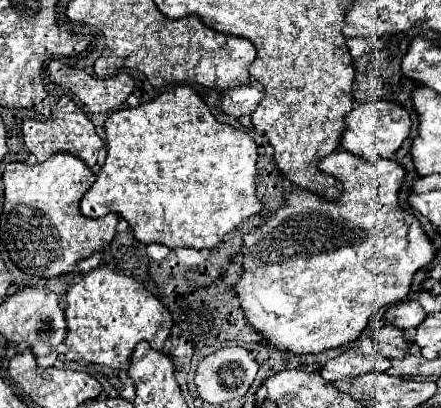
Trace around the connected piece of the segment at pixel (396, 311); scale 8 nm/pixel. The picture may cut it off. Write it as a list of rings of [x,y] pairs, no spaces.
[[[405,299],[401,303],[395,303],[387,309],[385,313],[385,321],[401,331],[407,331],[407,329],[415,329],[423,319],[425,319],[425,311],[423,307],[419,305],[419,301],[415,299]]]

